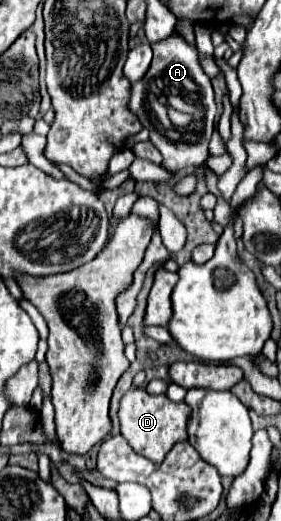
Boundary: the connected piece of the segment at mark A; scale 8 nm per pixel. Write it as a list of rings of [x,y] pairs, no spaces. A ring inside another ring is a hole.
[[[178,33],[168,37],[166,41],[154,43],[152,49],[154,49],[154,59],[150,63],[150,69],[138,83],[132,83],[128,107],[140,119],[142,127],[150,131],[150,141],[156,145],[156,149],[164,157],[164,161],[162,161],[164,169],[176,173],[184,167],[204,167],[206,157],[208,157],[208,143],[210,143],[210,135],[212,135],[212,127],[214,127],[214,117],[216,117],[212,83],[198,63],[196,49],[190,47]],[[150,91],[160,93],[166,99],[166,105],[172,105],[176,99],[180,99],[178,101],[178,109],[180,109],[180,105],[186,103],[188,105],[186,109],[192,115],[192,121],[186,127],[172,127],[172,129],[162,127],[160,121],[156,121],[150,113],[150,105],[146,99]]]

